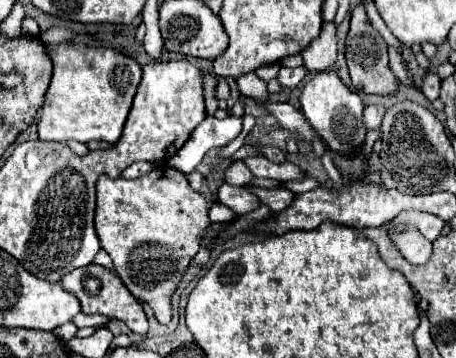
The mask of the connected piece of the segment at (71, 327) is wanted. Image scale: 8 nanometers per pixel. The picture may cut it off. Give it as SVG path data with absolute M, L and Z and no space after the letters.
M73 322L63 324L63 326L59 326L59 328L55 328L55 330L53 330L53 334L57 334L57 338L61 338L63 342L71 340L71 338L75 336L75 332L77 332L77 326L75 326Z

